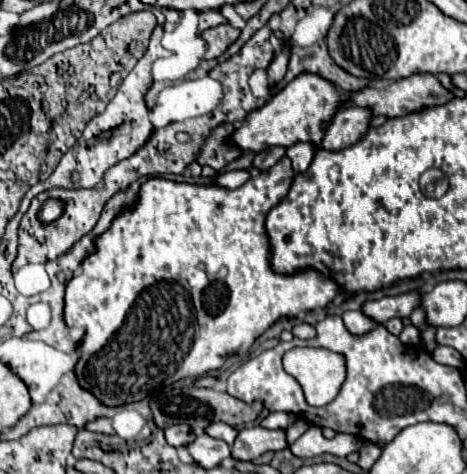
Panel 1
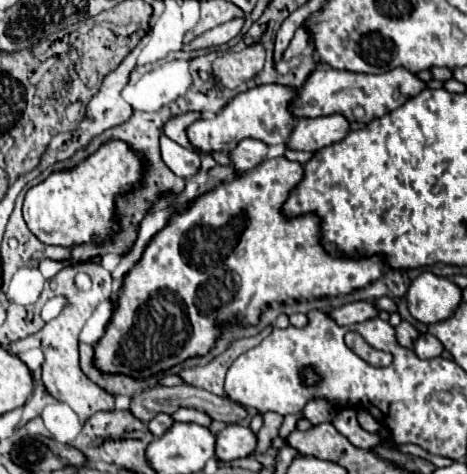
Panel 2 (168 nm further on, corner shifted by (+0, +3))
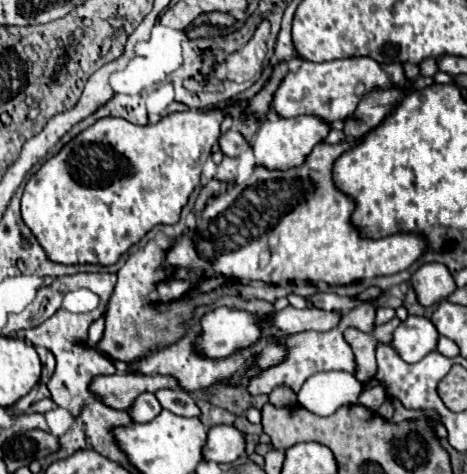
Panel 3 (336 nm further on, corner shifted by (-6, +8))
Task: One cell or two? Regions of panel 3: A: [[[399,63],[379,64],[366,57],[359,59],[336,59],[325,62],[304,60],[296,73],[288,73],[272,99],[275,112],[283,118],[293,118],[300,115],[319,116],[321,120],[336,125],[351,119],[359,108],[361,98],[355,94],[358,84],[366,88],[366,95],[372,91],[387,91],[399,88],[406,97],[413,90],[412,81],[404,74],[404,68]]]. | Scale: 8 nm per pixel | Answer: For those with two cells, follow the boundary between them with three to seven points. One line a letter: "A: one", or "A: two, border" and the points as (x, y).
A: one

